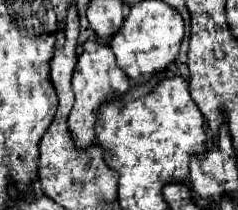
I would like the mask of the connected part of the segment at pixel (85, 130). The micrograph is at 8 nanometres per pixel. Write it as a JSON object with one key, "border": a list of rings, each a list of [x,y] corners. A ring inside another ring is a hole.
{"border":[[[87,39],[83,43],[83,51],[77,57],[77,65],[73,71],[73,93],[75,93],[75,105],[69,113],[69,131],[77,143],[77,147],[89,147],[95,141],[93,125],[95,125],[95,113],[99,105],[107,99],[111,93],[127,93],[131,87],[129,77],[123,73],[123,69],[117,67],[115,55],[111,53],[109,45],[97,43],[93,39]]]}

